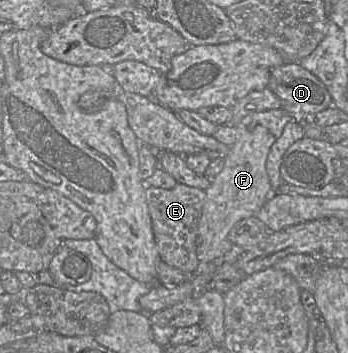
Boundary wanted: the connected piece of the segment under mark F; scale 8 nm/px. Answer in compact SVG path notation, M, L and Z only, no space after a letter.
M282 107L247 115L236 127L237 140L229 147L224 166L205 190L196 239L196 254L200 263L228 258L236 251L228 239L231 228L239 221L257 216L272 194L266 171L266 161L274 142L281 136L291 115Z

